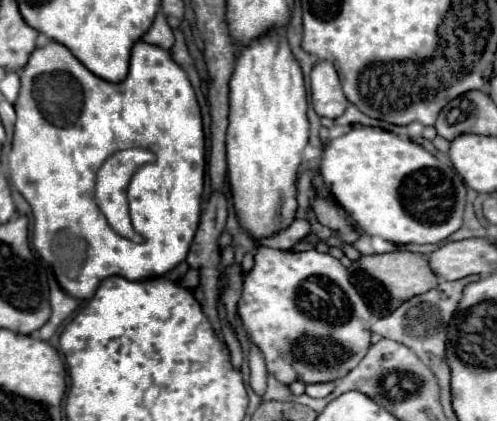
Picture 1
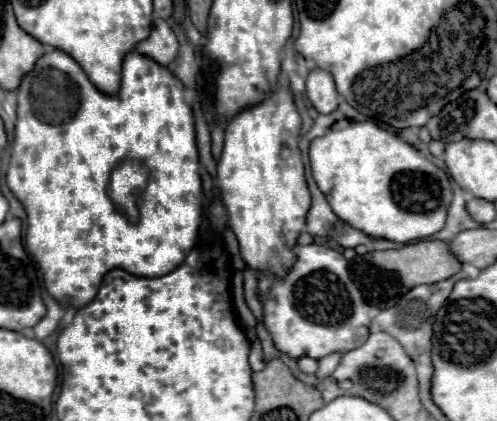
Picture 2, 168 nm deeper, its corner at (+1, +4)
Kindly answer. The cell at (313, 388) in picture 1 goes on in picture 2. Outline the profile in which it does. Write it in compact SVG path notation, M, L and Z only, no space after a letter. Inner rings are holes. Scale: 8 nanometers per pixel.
M334 354L334 356L324 356L324 358L318 362L318 372L316 372L316 376L318 376L320 380L330 378L330 376L332 376L332 372L336 370L338 362L340 362L340 354Z

